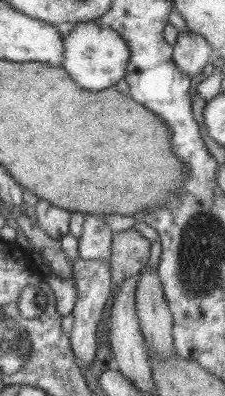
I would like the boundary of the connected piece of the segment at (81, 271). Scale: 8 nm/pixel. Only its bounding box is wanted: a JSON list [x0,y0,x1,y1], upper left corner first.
[69,259,111,372]

